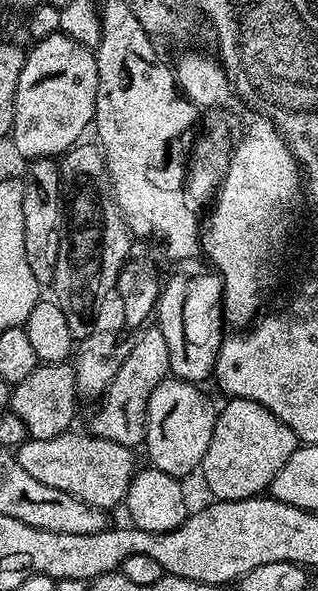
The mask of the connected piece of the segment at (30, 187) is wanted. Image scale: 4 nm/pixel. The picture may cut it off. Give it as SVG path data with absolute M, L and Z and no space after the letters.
M36 158L30 166L23 194L23 246L28 265L41 286L52 285L56 281L61 255L59 256L59 230L63 228L63 187L60 167L54 159Z

